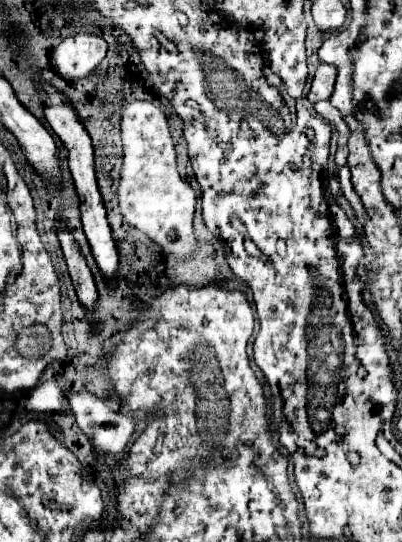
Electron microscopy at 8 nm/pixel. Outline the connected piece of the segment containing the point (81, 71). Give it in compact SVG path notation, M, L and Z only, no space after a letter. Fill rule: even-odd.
M77 33L63 39L63 43L55 49L53 59L63 77L87 77L105 59L105 53L105 39L91 33Z

